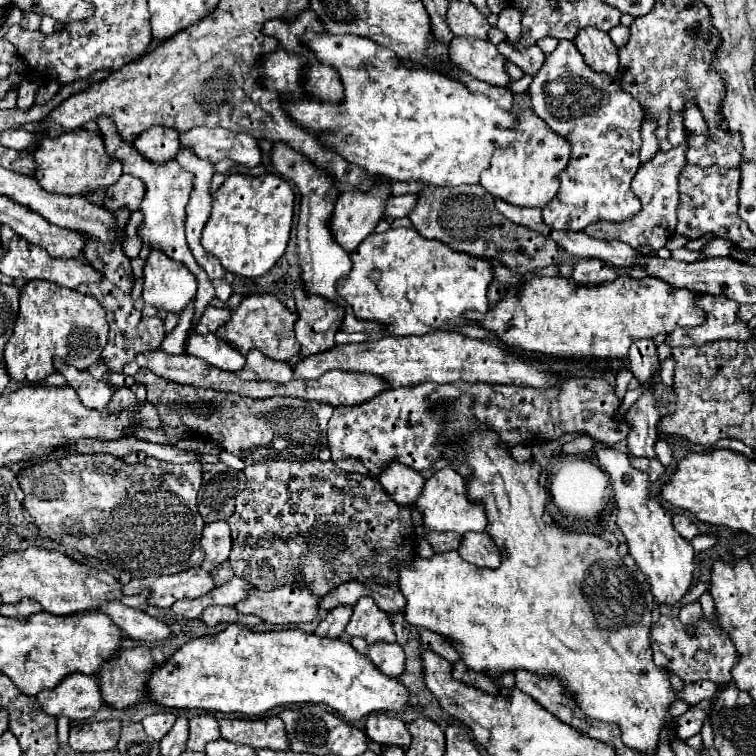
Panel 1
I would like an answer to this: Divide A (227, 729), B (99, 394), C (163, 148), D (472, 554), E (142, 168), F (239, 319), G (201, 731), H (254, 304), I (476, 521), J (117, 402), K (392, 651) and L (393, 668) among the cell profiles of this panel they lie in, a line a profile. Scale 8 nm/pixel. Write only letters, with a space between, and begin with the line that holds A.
A
B
C
D
E
F H
G
I
J
K L

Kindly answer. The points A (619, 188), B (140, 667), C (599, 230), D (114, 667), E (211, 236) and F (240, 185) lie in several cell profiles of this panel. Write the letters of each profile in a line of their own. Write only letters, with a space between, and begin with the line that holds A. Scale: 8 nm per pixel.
A
B D
C
E F

